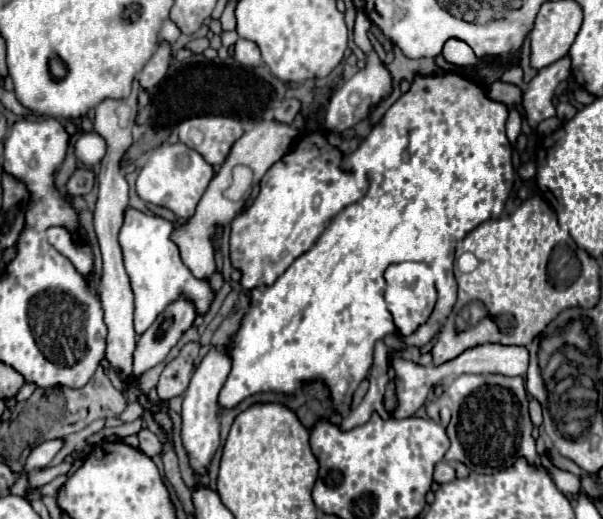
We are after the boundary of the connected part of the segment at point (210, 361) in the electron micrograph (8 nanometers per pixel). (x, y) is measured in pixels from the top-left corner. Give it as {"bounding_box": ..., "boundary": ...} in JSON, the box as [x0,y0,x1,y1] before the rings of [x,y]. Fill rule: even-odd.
{"bounding_box":[181,346,229,474],"boundary":[[[211,346],[209,352],[203,356],[201,364],[197,366],[191,384],[183,398],[183,430],[181,438],[189,452],[191,466],[201,474],[207,470],[211,456],[219,448],[219,392],[229,376],[229,354],[225,354],[225,346]]]}

